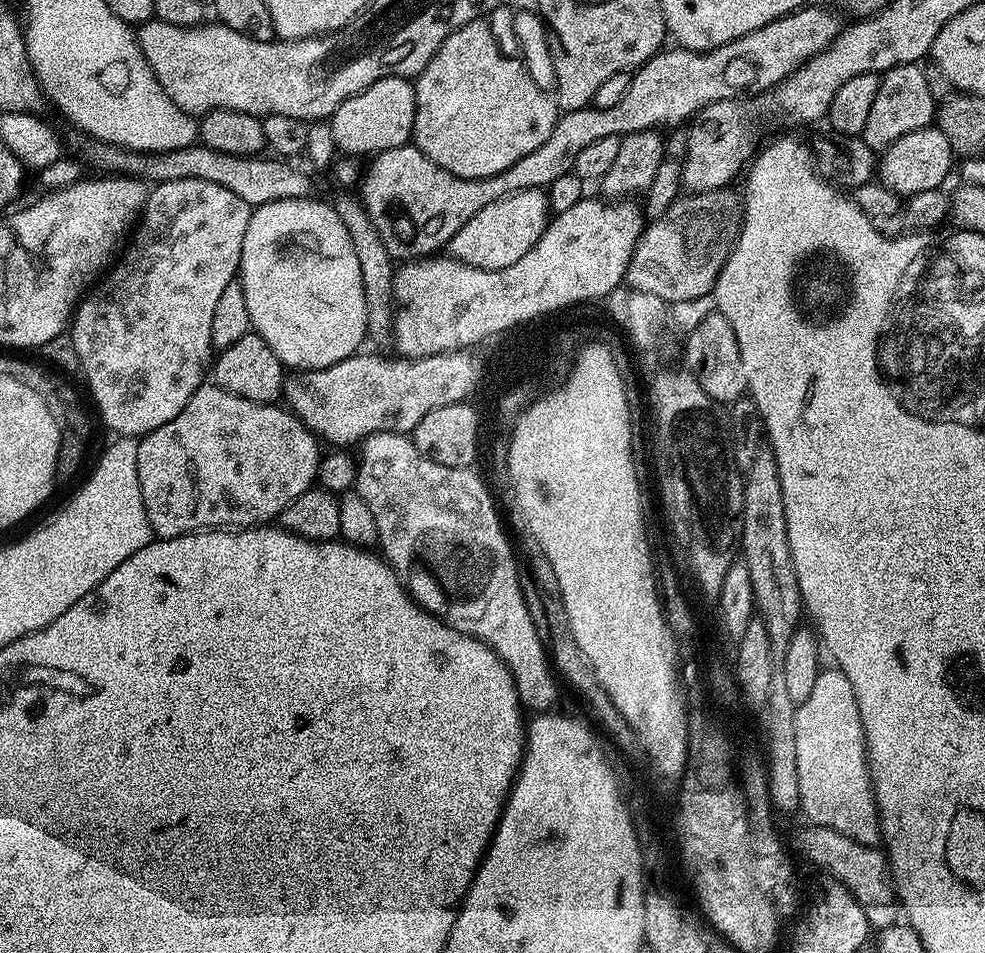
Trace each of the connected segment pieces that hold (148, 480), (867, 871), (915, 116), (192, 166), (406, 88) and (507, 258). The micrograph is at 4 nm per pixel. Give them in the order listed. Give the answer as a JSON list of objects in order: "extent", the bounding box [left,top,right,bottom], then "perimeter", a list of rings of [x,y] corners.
[{"extent":[138,382,322,540],"perimeter":[[[205,382],[190,398],[190,402],[186,402],[186,406],[182,406],[180,413],[170,422],[166,422],[166,426],[158,426],[158,430],[147,432],[145,436],[139,437],[138,486],[142,486],[142,502],[146,506],[146,518],[150,518],[153,533],[162,540],[185,536],[188,532],[220,530],[225,526],[232,530],[243,530],[275,521],[280,513],[286,510],[286,506],[290,506],[290,502],[294,502],[294,498],[298,498],[298,494],[313,487],[322,459],[320,447],[322,444],[316,433],[308,429],[287,407],[276,402],[256,404],[253,400],[230,394],[226,389],[218,387],[215,382]]]},{"extent":[786,825,900,930],"perimeter":[[[806,825],[794,831],[786,842],[795,854],[812,860],[818,867],[824,868],[833,879],[846,885],[855,900],[863,908],[869,925],[876,930],[897,923],[900,916],[899,901],[894,895],[887,855],[877,847],[860,844],[840,831],[820,825]]]},{"extent":[862,63,938,150],"perimeter":[[[919,63],[894,66],[880,76],[878,94],[870,105],[862,139],[873,150],[888,148],[895,140],[902,138],[902,134],[929,127],[933,123],[937,107],[938,102],[932,97],[924,68]]]},{"extent":[66,134,312,206],"perimeter":[[[75,134],[66,144],[73,148],[75,155],[79,157],[85,165],[93,164],[96,168],[101,168],[104,174],[127,174],[129,177],[145,182],[151,182],[153,185],[174,182],[182,178],[198,178],[206,182],[214,182],[218,186],[226,186],[226,190],[234,190],[242,202],[249,206],[274,202],[275,200],[303,200],[309,195],[312,188],[312,180],[300,168],[295,168],[295,163],[289,162],[284,158],[271,158],[267,160],[267,155],[258,156],[235,156],[234,154],[222,154],[213,148],[207,148],[205,144],[194,143],[188,148],[179,148],[169,152],[134,152],[127,148],[120,148],[117,144],[104,144],[101,140],[94,140],[87,134]]]},{"extent":[331,76,416,158],"perimeter":[[[387,76],[346,98],[331,116],[332,133],[341,153],[357,158],[368,158],[378,152],[397,148],[412,140],[416,113],[416,90],[411,79]]]},{"extent":[450,188,550,270],"perimeter":[[[531,188],[518,190],[518,194],[510,194],[506,198],[498,198],[498,202],[490,202],[490,206],[482,206],[458,234],[454,234],[450,252],[455,259],[464,264],[473,264],[475,268],[498,270],[506,266],[514,266],[538,238],[542,238],[550,219],[548,194],[545,189]]]}]

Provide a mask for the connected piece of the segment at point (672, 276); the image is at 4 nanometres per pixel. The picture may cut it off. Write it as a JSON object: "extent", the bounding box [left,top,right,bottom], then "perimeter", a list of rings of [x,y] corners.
{"extent":[626,187,742,305],"perimeter":[[[731,187],[718,188],[709,192],[693,192],[680,194],[666,210],[666,214],[653,219],[640,233],[634,254],[630,258],[630,266],[626,277],[629,289],[656,294],[669,305],[684,304],[687,300],[700,300],[711,293],[716,286],[718,274],[724,268],[726,258],[732,253],[736,237],[740,235],[742,219],[742,200],[732,193]]]}

